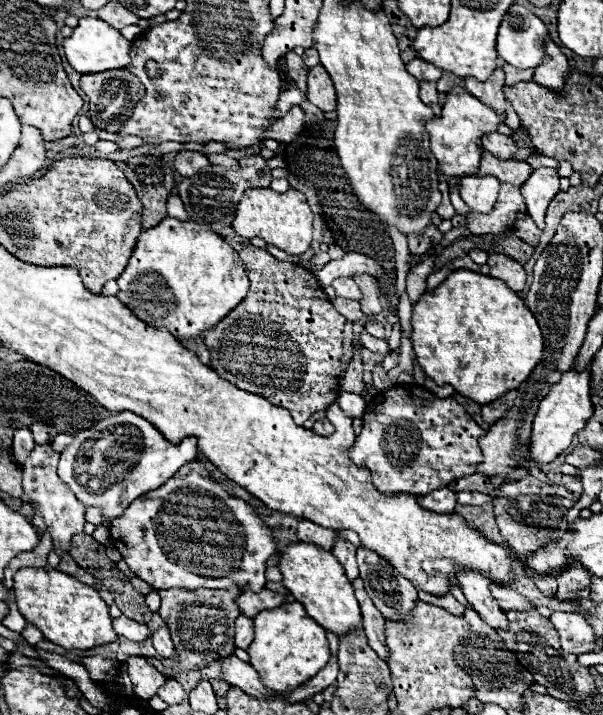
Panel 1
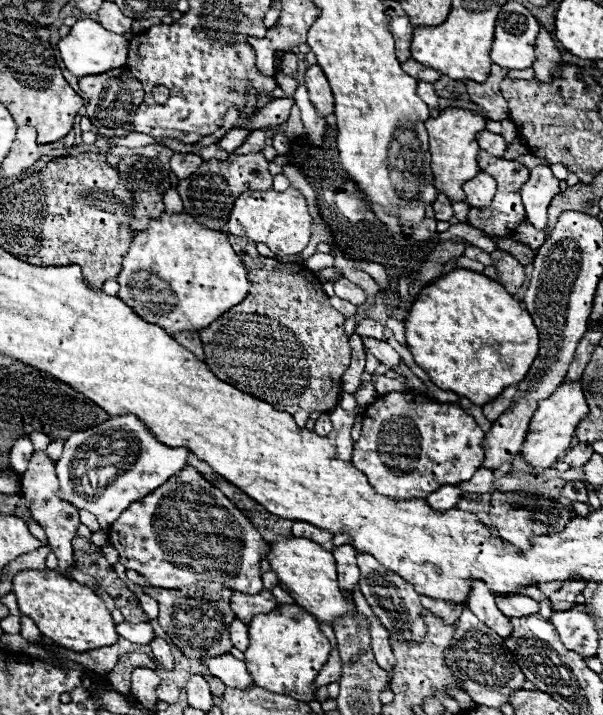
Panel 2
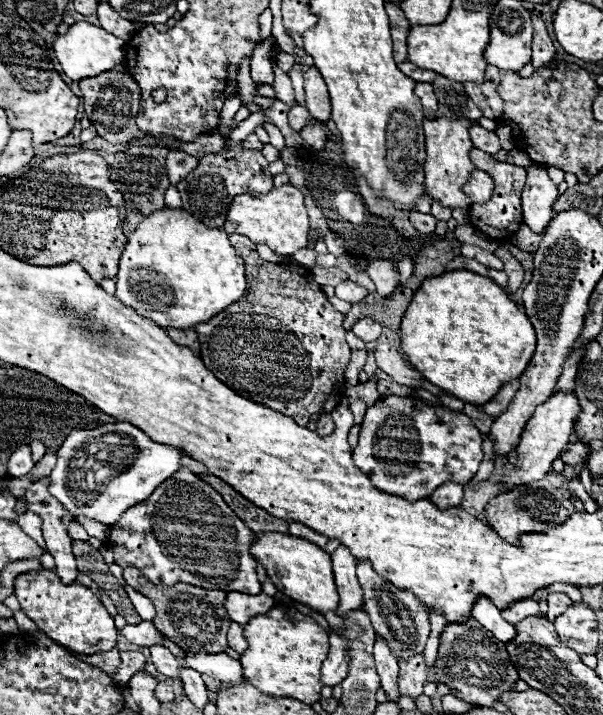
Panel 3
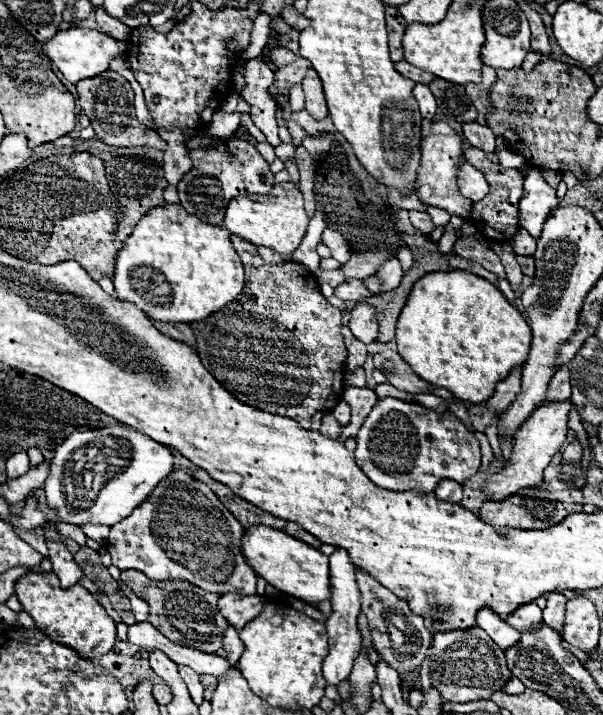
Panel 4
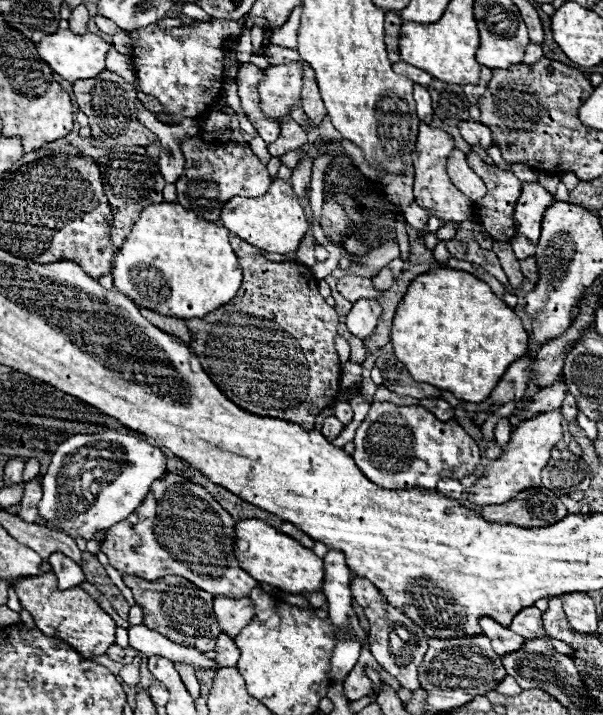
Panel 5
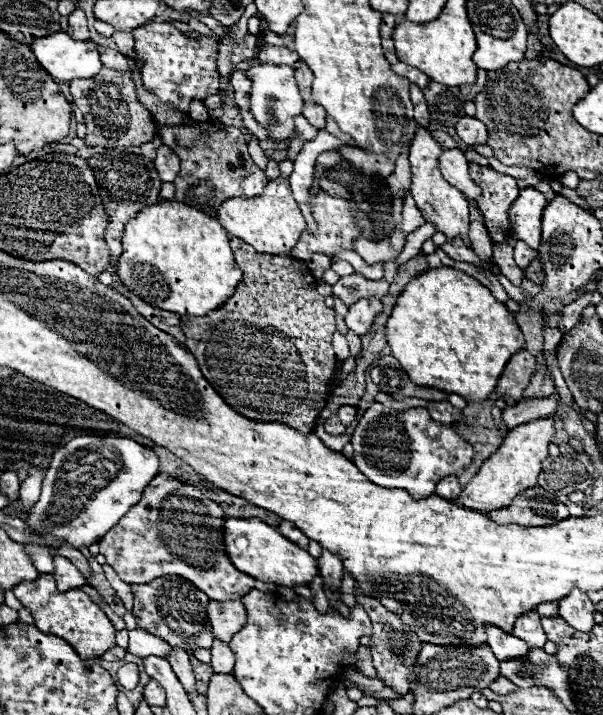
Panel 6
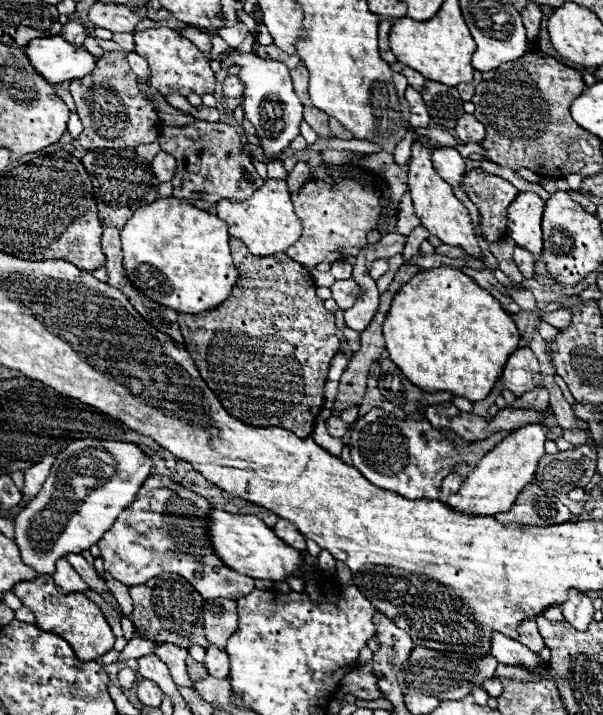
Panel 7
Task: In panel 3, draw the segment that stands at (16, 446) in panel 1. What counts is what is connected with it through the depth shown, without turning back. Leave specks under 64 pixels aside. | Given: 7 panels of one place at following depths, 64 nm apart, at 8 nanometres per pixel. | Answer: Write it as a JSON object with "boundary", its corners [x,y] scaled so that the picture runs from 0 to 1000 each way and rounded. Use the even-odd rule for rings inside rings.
{"boundary":[[[36,621],[20,632],[20,638],[13,643],[13,663],[20,669],[33,669],[33,666],[43,666],[53,657],[53,652],[56,652],[56,646],[53,646],[50,624]]]}

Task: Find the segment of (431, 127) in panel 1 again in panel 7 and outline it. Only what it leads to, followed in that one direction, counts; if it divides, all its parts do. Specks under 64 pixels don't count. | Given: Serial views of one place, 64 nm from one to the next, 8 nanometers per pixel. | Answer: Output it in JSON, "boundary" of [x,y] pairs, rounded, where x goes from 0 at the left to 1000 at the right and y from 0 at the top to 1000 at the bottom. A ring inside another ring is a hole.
{"boundary":[[[687,196],[687,201],[683,201],[683,221],[680,221],[680,238],[677,238],[677,266],[683,271],[690,302],[700,308],[700,316],[706,316],[713,322],[713,327],[726,330],[736,341],[763,344],[779,358],[793,361],[796,347],[793,347],[793,336],[783,322],[779,299],[773,294],[773,288],[753,274],[750,260],[723,243],[716,224],[713,224],[716,210],[720,210],[720,204],[713,204],[710,199],[700,199],[700,196]]]}

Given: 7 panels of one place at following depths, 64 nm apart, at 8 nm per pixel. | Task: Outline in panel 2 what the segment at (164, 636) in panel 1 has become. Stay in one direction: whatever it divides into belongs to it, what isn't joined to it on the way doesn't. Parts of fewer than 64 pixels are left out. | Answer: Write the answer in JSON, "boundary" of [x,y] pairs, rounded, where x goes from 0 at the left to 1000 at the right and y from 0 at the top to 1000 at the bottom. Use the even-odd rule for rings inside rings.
{"boundary":[[[255,892],[249,898],[249,906],[255,912],[255,920],[262,929],[275,931],[275,934],[285,934],[289,931],[289,917],[285,917],[285,909],[282,909],[282,901],[272,895],[272,892]]]}

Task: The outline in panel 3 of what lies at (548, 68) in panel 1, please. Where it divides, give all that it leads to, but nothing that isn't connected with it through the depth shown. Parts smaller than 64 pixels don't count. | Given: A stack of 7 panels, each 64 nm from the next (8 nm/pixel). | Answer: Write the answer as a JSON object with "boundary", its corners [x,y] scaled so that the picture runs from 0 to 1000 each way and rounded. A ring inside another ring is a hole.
{"boundary":[[[882,20],[882,36],[886,36],[886,56],[882,56],[882,92],[889,98],[909,92],[919,84],[922,67],[915,53],[905,45],[902,31]]]}

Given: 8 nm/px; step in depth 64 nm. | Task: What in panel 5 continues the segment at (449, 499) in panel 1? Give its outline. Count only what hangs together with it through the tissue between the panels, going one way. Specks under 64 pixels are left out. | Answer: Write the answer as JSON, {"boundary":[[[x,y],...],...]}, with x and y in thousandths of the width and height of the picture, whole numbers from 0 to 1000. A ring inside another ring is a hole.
{"boundary":[[[736,669],[736,671],[730,671],[726,680],[723,680],[723,685],[726,685],[730,691],[743,694],[743,697],[753,697],[753,699],[763,699],[763,694],[766,694],[766,677],[763,677],[760,671],[753,671],[753,669]]]}

